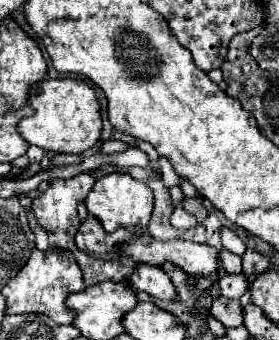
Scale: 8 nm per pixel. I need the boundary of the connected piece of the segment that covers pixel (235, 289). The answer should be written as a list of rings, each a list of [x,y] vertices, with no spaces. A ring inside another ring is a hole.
[[[225,275],[219,281],[219,287],[221,287],[221,295],[223,297],[239,299],[249,289],[249,281],[243,275]]]

